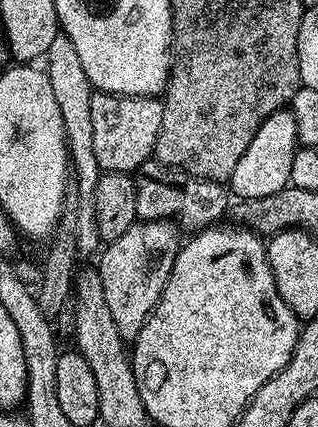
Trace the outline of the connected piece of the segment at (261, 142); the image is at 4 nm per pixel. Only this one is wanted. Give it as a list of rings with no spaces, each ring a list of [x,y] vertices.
[[[289,108],[276,111],[260,123],[260,131],[252,135],[252,143],[248,143],[248,151],[240,155],[240,163],[236,163],[236,171],[232,171],[228,188],[235,198],[242,201],[264,199],[268,195],[276,195],[290,185],[292,175],[292,155],[300,148],[296,119]]]

